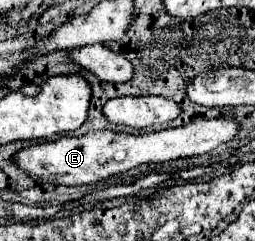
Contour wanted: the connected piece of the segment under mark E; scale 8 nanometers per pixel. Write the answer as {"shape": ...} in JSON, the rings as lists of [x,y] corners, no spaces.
{"shape":[[[194,119],[184,127],[168,127],[152,133],[116,133],[110,129],[88,131],[80,137],[60,137],[56,141],[38,143],[16,153],[18,167],[42,181],[58,185],[86,185],[106,179],[110,175],[126,173],[140,163],[160,163],[180,157],[192,157],[212,151],[214,147],[230,141],[236,135],[238,125],[232,119]]]}

